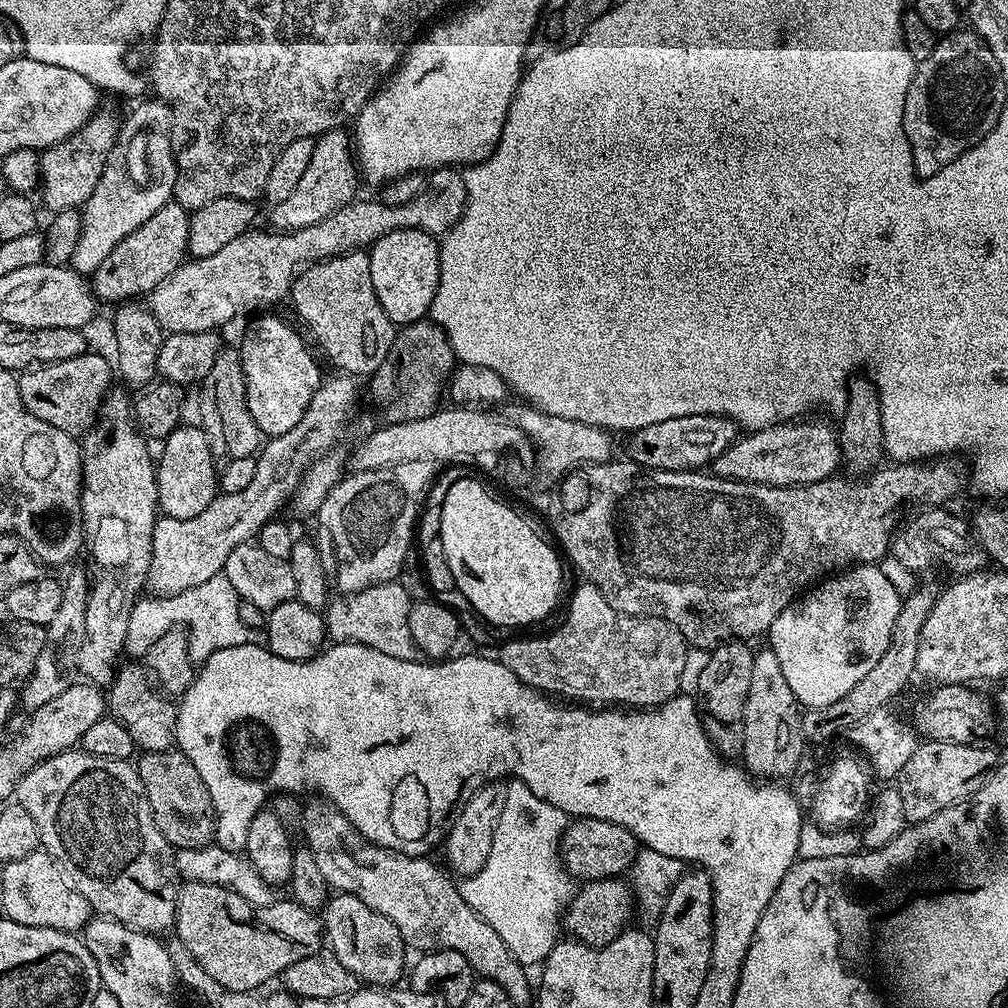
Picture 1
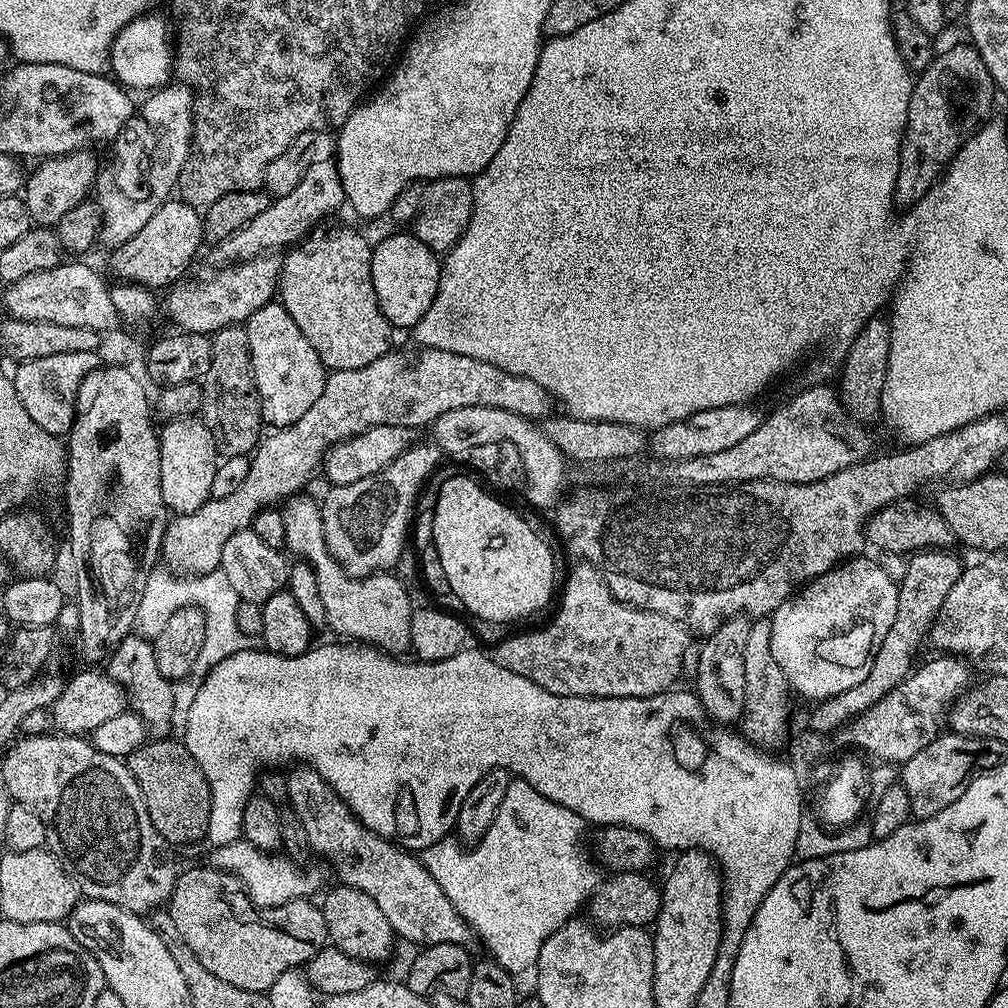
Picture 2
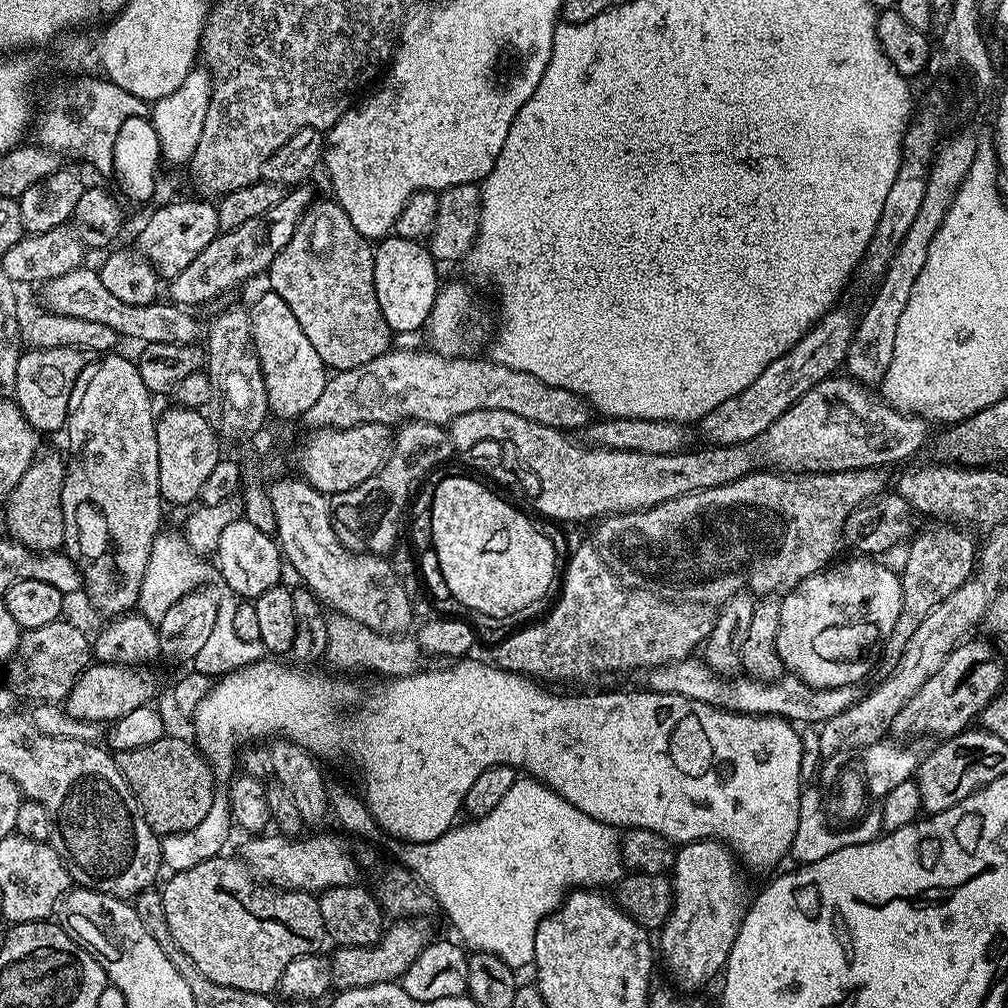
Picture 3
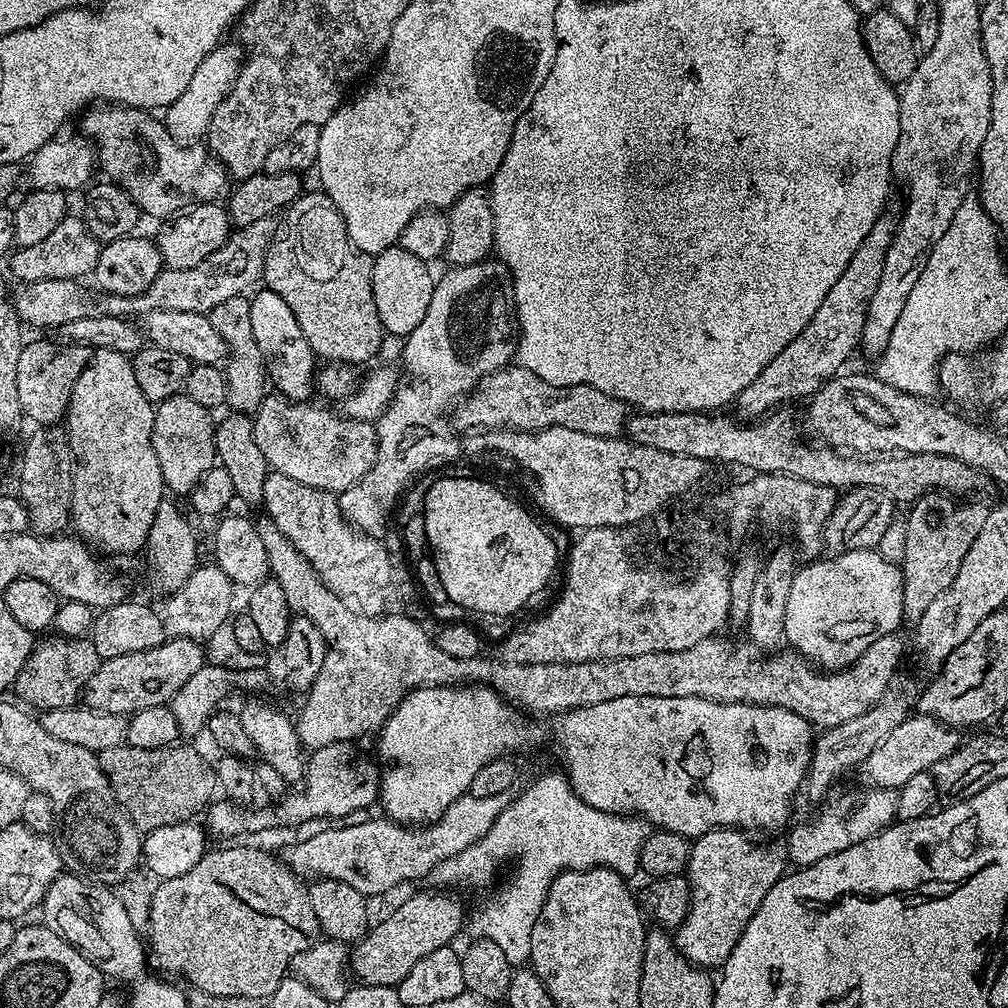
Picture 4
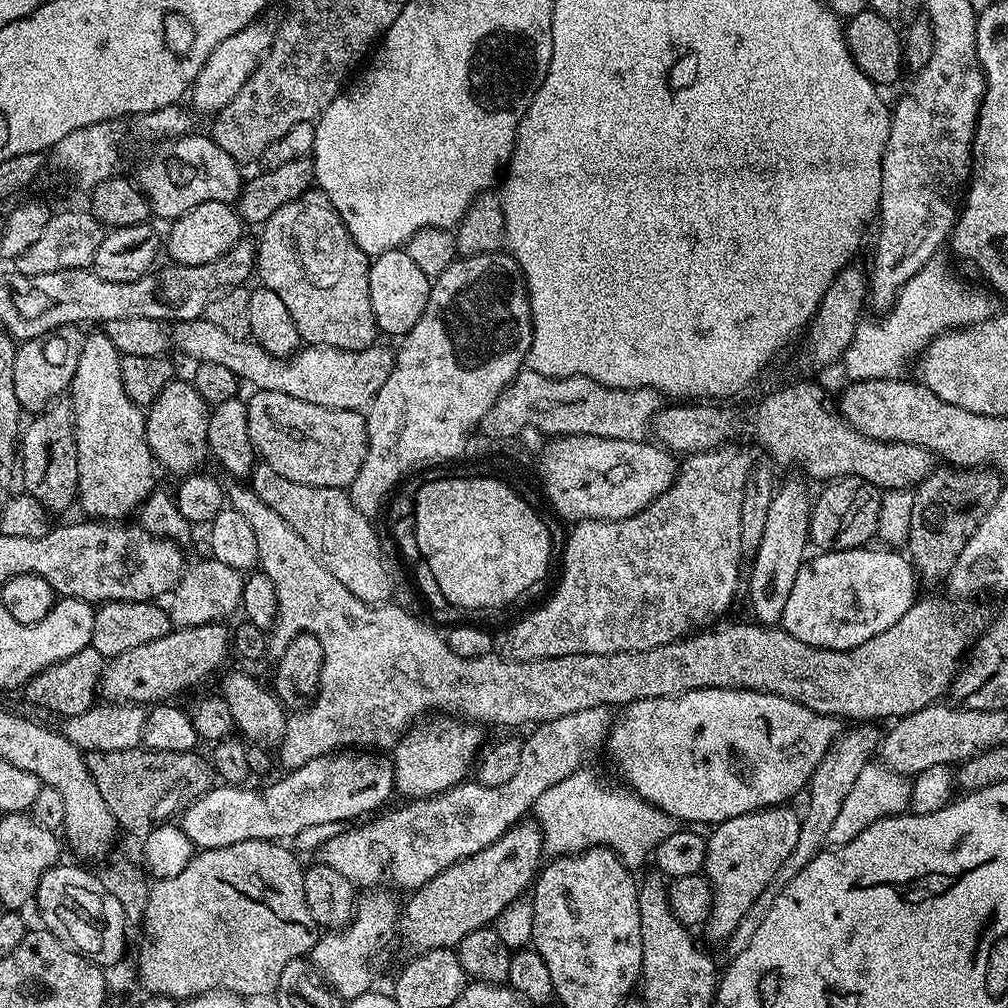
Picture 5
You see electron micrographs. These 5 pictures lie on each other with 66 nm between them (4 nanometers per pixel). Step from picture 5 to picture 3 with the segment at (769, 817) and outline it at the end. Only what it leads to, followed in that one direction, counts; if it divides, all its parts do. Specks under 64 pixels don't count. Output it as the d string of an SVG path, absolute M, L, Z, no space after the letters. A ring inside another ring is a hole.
M695 840L677 847L676 861L670 873L672 909L663 928L658 932L658 956L659 959L660 956L664 959L669 974L677 980L675 983L681 989L696 990L692 988L700 988L707 980L712 980L715 976L717 979L721 975L724 963L730 958L734 938L738 938L740 924L744 921L750 903L750 892L748 896L743 874L745 875L732 849L718 840Z

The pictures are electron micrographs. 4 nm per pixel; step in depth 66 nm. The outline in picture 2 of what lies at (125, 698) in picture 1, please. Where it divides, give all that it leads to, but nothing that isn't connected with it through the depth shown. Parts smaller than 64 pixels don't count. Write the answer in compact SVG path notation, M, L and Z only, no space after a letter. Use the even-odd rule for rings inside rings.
M129 634L122 638L115 650L108 655L106 675L126 690L127 707L140 715L145 727L157 737L164 738L169 735L168 727L172 724L176 696L172 693L173 681L167 680L162 670L158 670L158 662L154 658L152 645L151 639L139 634Z

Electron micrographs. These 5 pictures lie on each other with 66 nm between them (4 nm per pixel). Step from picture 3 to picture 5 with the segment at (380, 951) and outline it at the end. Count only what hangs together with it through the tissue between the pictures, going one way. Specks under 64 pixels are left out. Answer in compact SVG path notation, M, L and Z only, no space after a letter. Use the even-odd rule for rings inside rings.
M532 818L521 820L478 854L459 860L415 889L405 904L403 901L398 916L399 939L404 939L416 954L435 948L455 949L466 934L489 927L509 905L519 901L533 887L542 868L540 856L544 855L539 824Z

